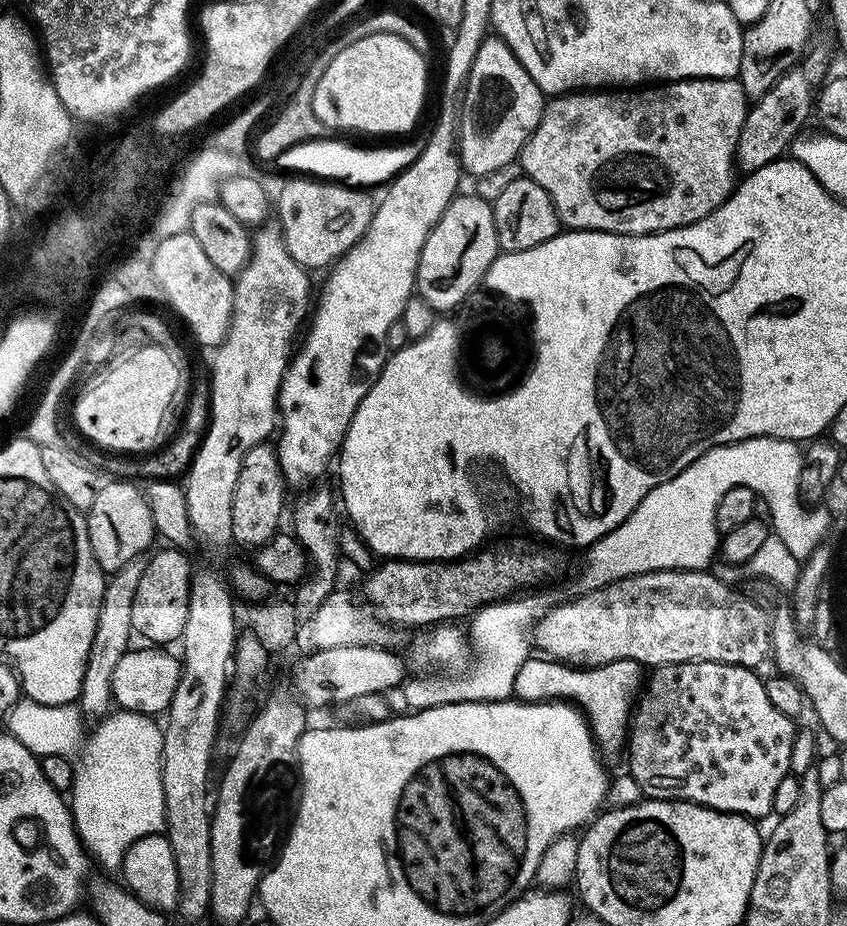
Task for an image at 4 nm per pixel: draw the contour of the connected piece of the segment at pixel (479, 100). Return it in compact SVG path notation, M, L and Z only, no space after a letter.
M485 37L471 64L470 74L459 101L459 127L456 138L460 166L472 176L496 172L515 161L538 126L546 103L545 93L518 62L500 37Z

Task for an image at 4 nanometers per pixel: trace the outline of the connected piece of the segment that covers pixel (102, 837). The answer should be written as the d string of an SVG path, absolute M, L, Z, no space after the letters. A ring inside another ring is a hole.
M116 710L116 713L113 711L111 714L105 715L97 723L100 725L89 734L88 741L84 744L84 761L78 764L80 773L77 774L76 785L72 788L70 807L76 832L80 836L85 849L94 857L95 863L97 860L104 868L119 869L120 863L124 861L124 851L134 841L143 836L154 836L163 833L166 828L162 774L160 773L160 755L162 754L164 733L159 723L152 723L156 723L153 717L137 715L135 712ZM135 720L138 727L149 727L148 736L144 732L138 733L136 737L132 734L132 728L128 724L134 723ZM116 772L136 772L136 780L116 780Z

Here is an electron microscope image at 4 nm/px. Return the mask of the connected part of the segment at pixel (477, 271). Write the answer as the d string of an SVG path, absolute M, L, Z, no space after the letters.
M457 194L425 240L416 271L415 291L438 314L459 309L467 296L480 285L500 252L494 230L491 203L480 196Z

